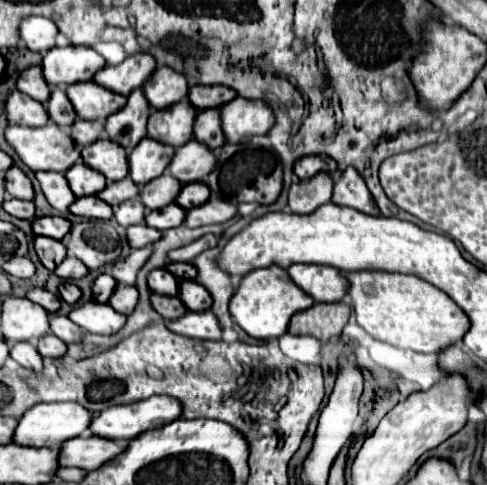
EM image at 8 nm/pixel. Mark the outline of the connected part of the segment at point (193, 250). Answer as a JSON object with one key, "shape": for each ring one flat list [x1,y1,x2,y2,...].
{"shape":[[198,239,198,241,194,241,194,243,186,245,186,247,180,247,180,249,170,251,170,253,168,253,168,259,170,259,170,261,188,261,188,263,192,263,194,257,196,257,198,253,202,253,204,249,208,249,206,241,204,241,204,239]]}

